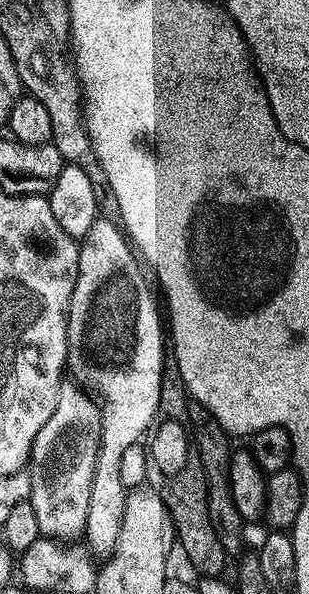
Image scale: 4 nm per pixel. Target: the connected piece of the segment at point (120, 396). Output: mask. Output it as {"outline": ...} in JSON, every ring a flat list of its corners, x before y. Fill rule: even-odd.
{"outline":[[98,217,94,225,90,225,90,233,86,233,86,237,80,243,78,281,70,297,66,325,67,374,93,396,98,397,99,402,103,404,100,418,102,421,100,452,98,461,94,465,94,485,90,485,90,509,86,513,86,529,82,536,87,550,96,557,97,555,109,557,118,545,123,510,126,509,130,492,129,488,122,485,122,457,126,454,126,449,141,442,157,422,156,410,160,407,160,390,165,390,166,387,164,381,166,331,162,326,161,308,160,311,156,308,157,296,154,291,152,296,144,275,146,276,145,268,123,230,111,218]]}

